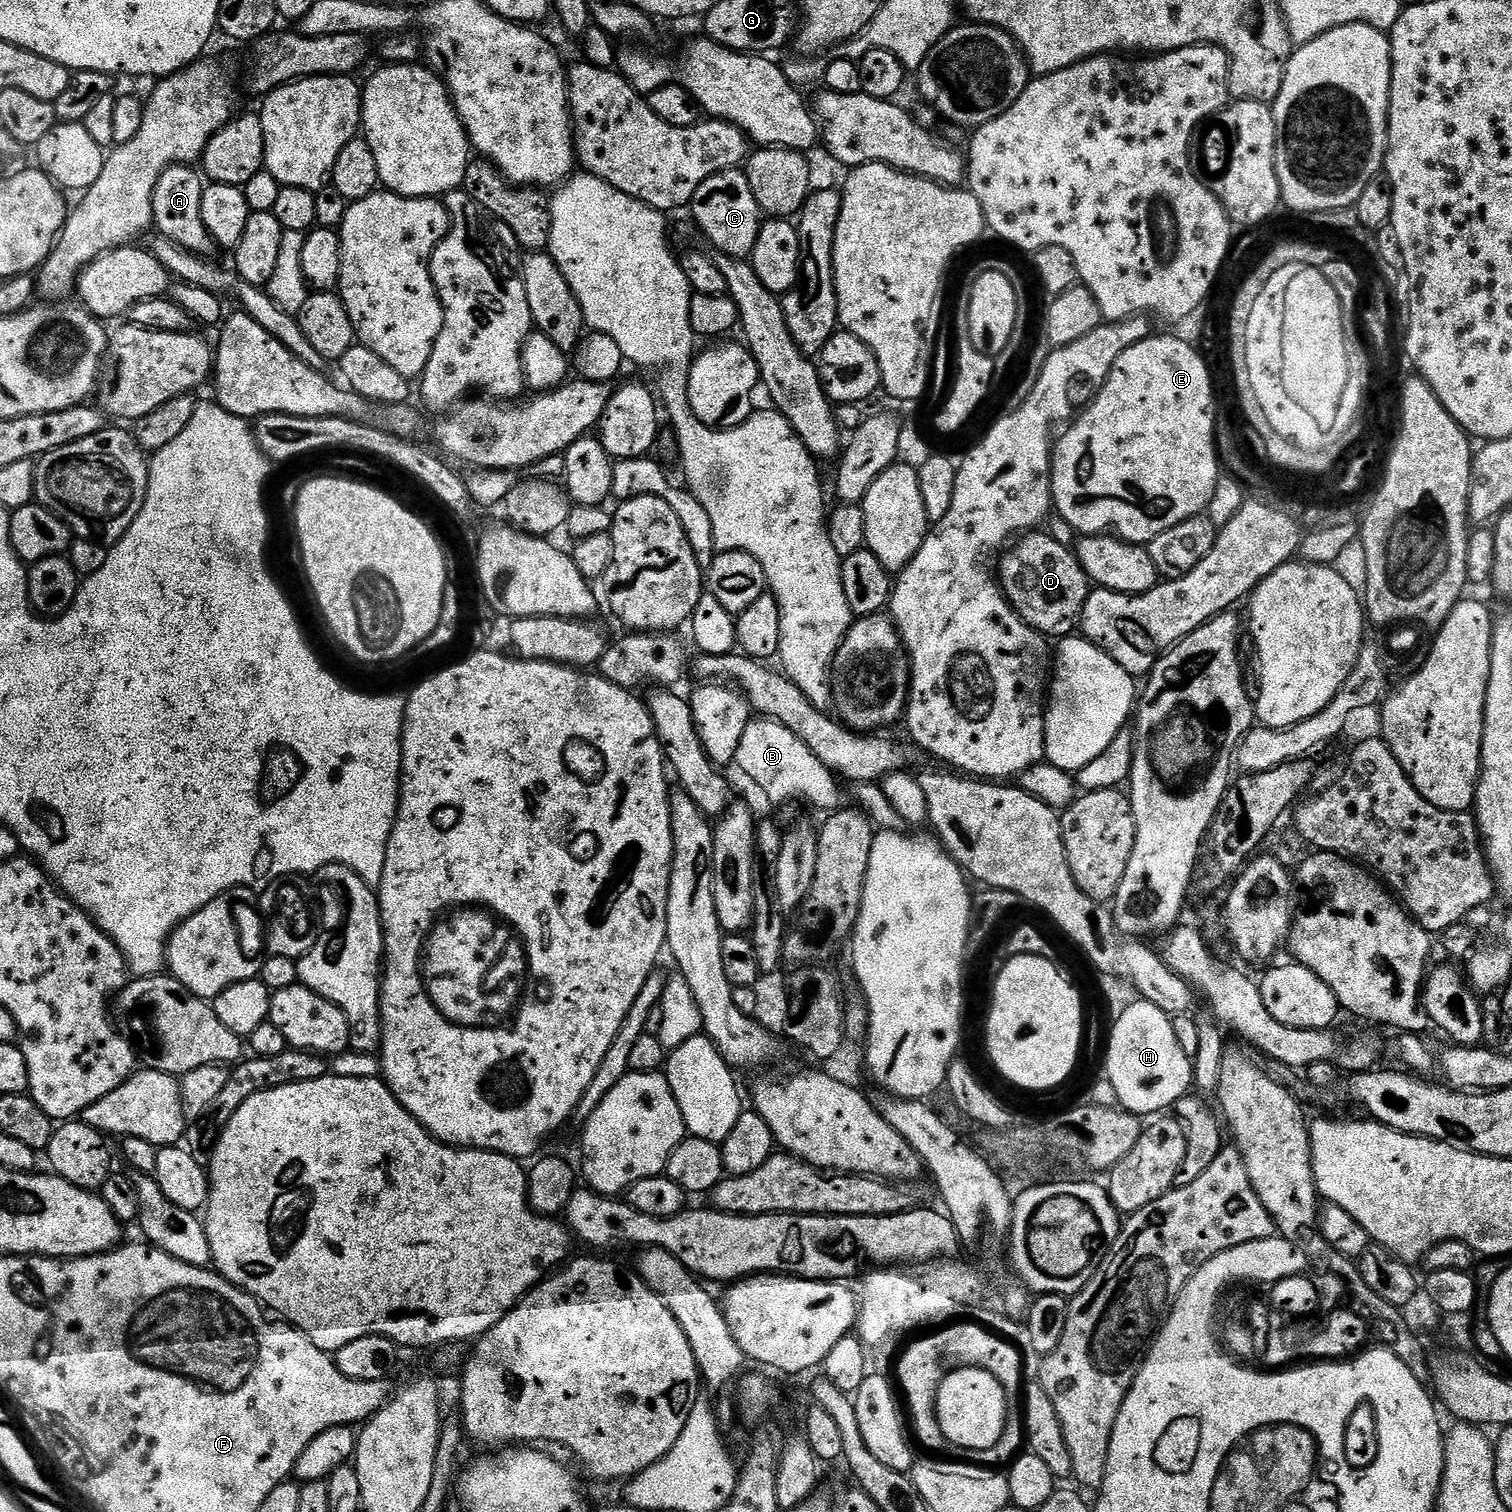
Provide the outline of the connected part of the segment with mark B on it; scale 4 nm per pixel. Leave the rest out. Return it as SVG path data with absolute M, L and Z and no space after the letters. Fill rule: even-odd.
M755 717L746 726L734 761L763 792L772 804L784 804L802 798L826 814L841 809L842 790L835 773L792 730L777 720Z

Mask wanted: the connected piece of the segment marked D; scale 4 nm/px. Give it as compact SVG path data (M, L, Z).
M1032 530L1021 535L1003 553L1005 556L999 557L998 579L1005 598L1026 624L1045 638L1063 638L1077 631L1090 591L1090 581L1075 551L1067 548L1062 541L1042 533Z

